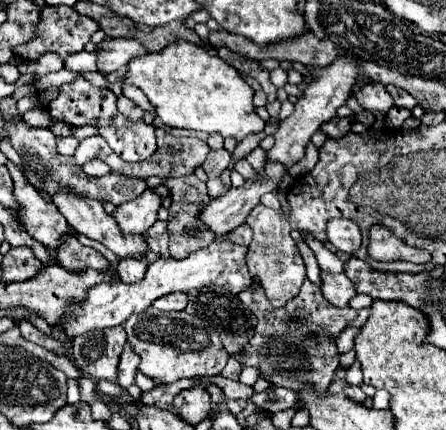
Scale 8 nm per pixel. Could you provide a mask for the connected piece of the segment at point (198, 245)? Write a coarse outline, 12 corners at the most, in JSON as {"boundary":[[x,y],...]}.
{"boundary":[[195,175],[165,179],[171,189],[169,255],[189,257],[215,233],[199,213],[211,201]]}

